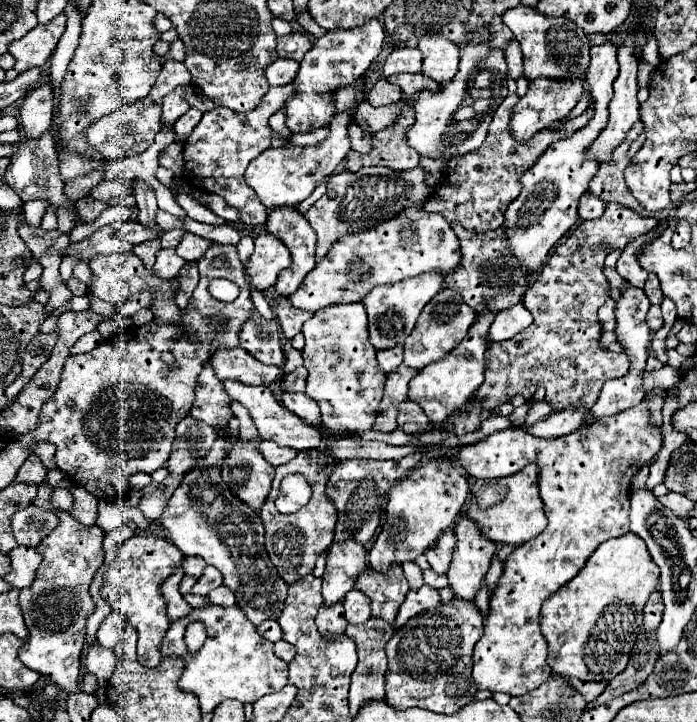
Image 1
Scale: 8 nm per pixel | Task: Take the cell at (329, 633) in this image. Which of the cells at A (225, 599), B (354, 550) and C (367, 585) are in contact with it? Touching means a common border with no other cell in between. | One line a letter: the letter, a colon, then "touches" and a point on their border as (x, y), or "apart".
A: apart
B: touches (332, 605)
C: apart

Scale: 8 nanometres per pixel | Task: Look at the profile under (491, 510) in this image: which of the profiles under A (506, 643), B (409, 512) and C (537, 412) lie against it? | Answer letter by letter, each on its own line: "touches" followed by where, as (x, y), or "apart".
A: touches (538, 493)
B: touches (467, 495)
C: apart

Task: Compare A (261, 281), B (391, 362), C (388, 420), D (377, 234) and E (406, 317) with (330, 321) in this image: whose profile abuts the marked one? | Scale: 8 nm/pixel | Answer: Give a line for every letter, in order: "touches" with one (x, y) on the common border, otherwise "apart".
A: apart
B: touches (378, 364)
C: touches (375, 420)
D: touches (338, 303)
E: touches (367, 327)

